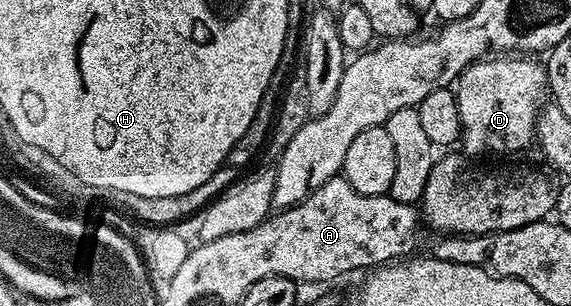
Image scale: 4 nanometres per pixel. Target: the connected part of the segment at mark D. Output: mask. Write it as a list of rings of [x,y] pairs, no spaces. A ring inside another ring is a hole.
[[[517,54],[482,58],[457,77],[455,95],[461,119],[459,144],[466,148],[464,151],[470,157],[481,156],[484,152],[521,152],[534,147],[537,116],[549,92],[546,65],[537,60],[540,59],[522,58]]]

